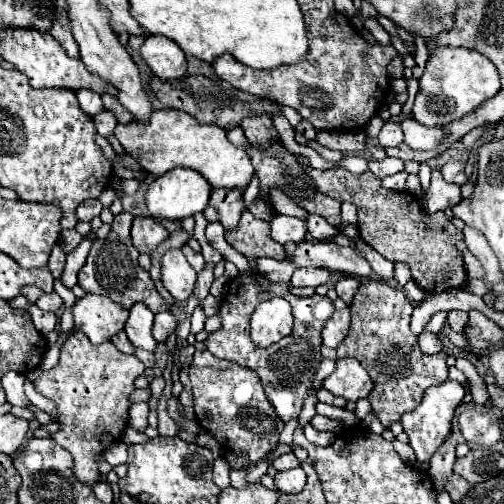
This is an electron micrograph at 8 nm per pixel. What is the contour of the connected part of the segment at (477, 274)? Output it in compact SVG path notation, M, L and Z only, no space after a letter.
M463 241L458 242L457 248L462 252L468 278L483 279L485 275L484 270L480 262L469 252L465 243Z

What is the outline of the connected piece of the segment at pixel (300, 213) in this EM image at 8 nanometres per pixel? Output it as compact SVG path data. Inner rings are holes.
M270 188L270 190L268 190L268 198L270 198L270 202L272 202L272 206L274 206L274 210L276 210L278 214L298 216L298 218L306 220L306 210L300 208L298 204L294 204L292 198L288 198L280 188Z

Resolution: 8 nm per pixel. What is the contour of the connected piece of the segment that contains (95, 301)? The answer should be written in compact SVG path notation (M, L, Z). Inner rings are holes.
M86 294L84 298L76 300L72 312L76 330L82 330L92 344L110 340L124 328L128 320L128 308L120 306L112 298L96 294Z

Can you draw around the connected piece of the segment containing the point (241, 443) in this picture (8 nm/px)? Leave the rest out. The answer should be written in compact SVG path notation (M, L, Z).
M208 350L194 352L190 382L198 424L212 432L216 440L226 444L234 454L248 452L250 464L256 464L278 446L278 436L284 428L284 422L276 416L274 406L268 402L260 378L254 370L220 360Z

